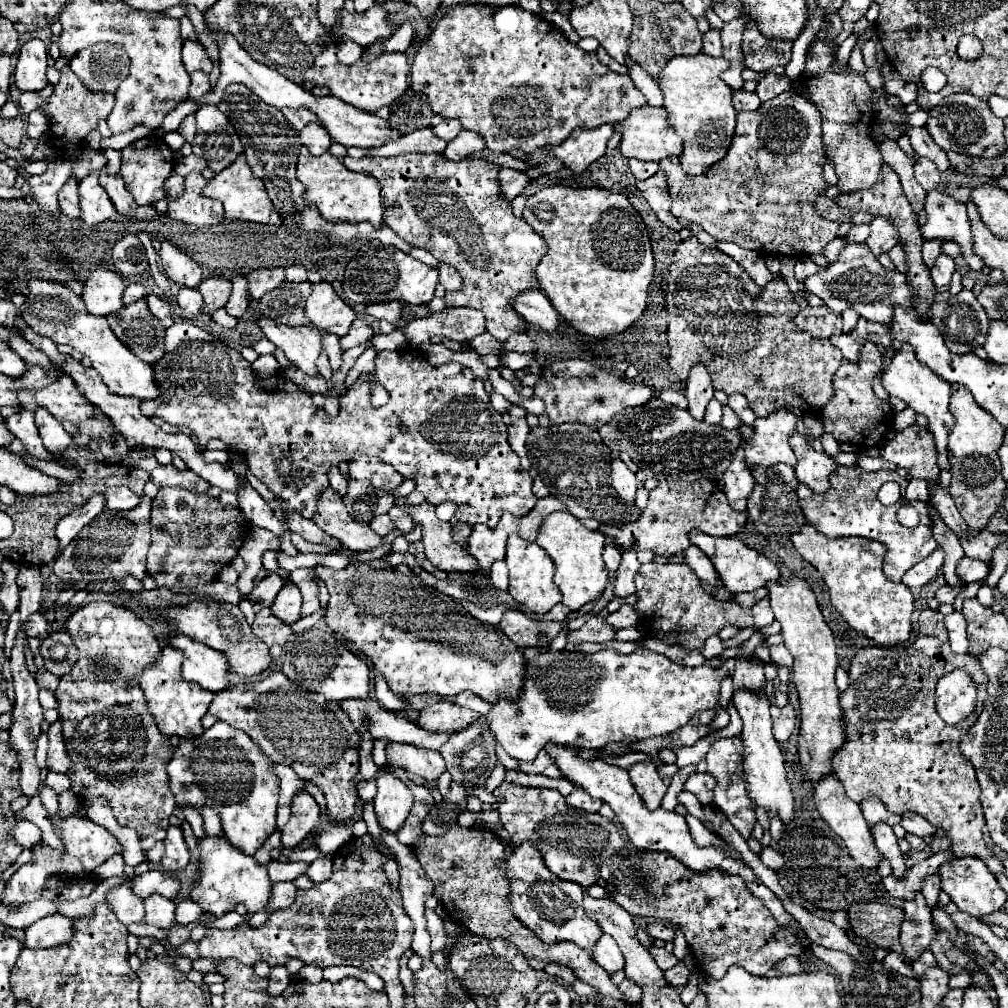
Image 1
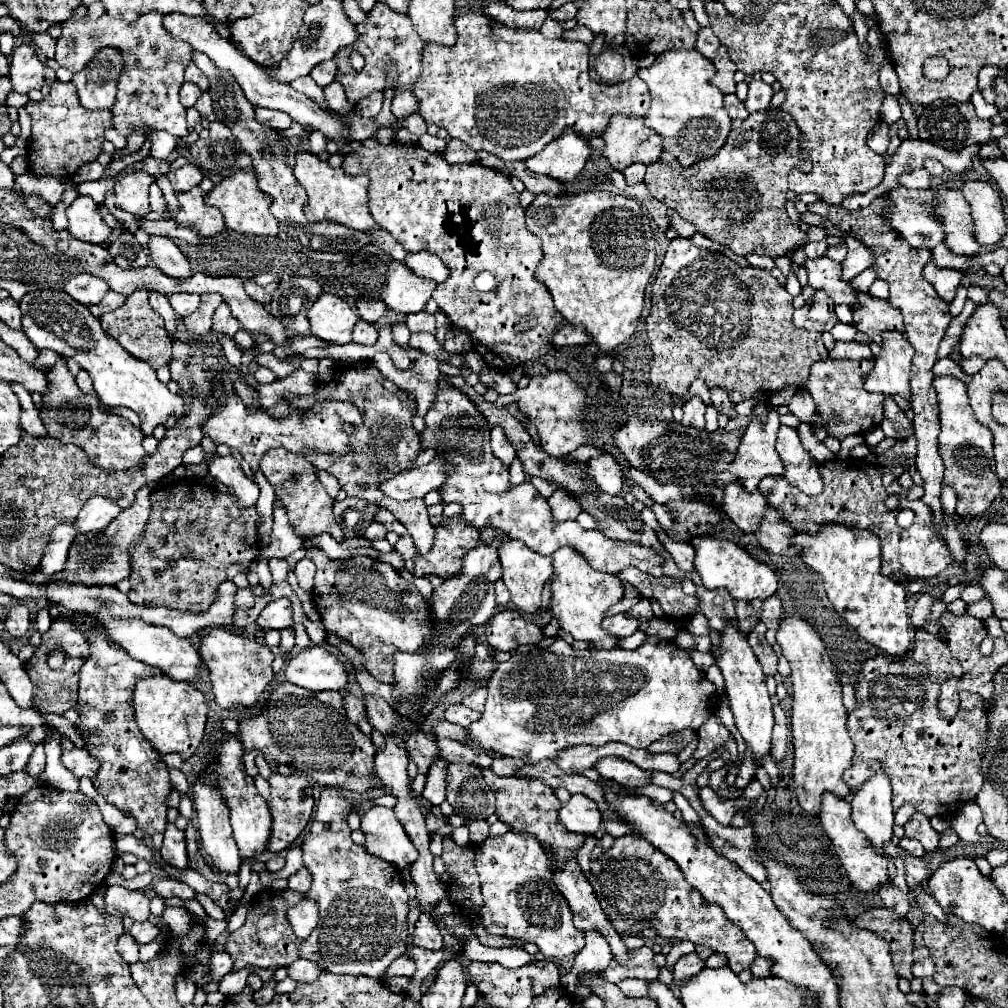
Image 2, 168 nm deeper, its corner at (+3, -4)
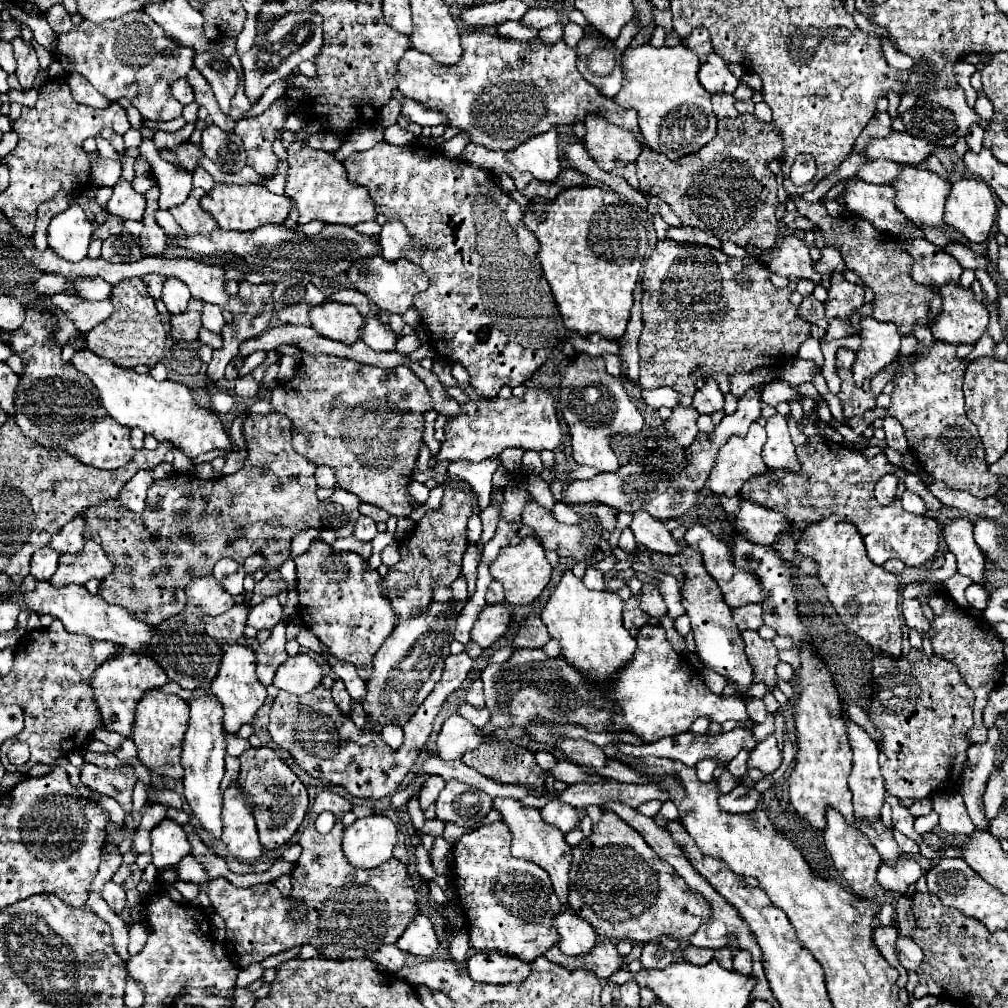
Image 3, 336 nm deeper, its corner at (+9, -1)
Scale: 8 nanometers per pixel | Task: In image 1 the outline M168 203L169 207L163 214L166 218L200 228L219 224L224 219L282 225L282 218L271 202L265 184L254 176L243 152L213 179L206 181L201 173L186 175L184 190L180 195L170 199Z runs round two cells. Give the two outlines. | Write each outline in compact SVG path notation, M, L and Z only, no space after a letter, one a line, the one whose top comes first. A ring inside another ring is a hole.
M243 152L229 167L217 173L213 179L207 180L202 192L205 197L221 201L224 208L224 219L282 225L282 218L271 202L265 184L254 176Z
M191 173L186 175L186 183L184 190L180 195L169 200L166 213L163 215L182 223L192 224L197 227L206 227L221 223L224 220L224 208L221 201L205 197L203 188L205 187L206 179L201 173Z

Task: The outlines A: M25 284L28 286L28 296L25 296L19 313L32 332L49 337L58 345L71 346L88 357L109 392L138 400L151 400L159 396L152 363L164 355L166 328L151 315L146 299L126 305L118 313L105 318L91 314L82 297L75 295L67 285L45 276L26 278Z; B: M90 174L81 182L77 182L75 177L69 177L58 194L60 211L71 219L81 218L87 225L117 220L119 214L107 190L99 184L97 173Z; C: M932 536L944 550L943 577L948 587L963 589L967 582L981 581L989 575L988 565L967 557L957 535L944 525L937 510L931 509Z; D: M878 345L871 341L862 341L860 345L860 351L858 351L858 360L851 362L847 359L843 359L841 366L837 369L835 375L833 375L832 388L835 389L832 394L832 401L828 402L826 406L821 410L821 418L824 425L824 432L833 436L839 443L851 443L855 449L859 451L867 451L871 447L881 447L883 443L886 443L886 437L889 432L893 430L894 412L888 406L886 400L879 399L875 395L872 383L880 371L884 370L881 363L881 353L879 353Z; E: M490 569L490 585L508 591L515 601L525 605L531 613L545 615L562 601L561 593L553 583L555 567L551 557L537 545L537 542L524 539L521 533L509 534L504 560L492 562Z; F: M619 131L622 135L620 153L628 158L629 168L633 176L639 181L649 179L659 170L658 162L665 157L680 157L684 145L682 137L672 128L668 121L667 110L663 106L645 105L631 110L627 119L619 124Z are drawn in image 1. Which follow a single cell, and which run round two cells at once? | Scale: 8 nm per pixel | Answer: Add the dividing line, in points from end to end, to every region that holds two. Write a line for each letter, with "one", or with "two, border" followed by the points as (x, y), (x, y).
A: two, border (106, 318), (112, 332), (134, 354), (151, 364)
B: two, border (78, 182), (77, 192), (80, 217)
C: two, border (965, 555), (956, 564), (955, 570), (966, 582)
D: one
E: two, border (504, 560), (508, 574), (506, 590)
F: two, border (628, 158), (633, 157), (640, 160), (657, 162)

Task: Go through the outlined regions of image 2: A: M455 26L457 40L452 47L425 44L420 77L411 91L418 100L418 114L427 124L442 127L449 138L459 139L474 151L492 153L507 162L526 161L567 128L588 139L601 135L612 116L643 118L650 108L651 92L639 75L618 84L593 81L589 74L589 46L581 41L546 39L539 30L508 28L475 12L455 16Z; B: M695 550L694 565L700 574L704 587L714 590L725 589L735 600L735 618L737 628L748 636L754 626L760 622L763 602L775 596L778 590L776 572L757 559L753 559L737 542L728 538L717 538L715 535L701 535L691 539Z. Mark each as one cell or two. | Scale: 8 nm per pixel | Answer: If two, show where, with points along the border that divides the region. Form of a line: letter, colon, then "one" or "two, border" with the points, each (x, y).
A: one
B: two, border (735, 600), (758, 598), (762, 602)

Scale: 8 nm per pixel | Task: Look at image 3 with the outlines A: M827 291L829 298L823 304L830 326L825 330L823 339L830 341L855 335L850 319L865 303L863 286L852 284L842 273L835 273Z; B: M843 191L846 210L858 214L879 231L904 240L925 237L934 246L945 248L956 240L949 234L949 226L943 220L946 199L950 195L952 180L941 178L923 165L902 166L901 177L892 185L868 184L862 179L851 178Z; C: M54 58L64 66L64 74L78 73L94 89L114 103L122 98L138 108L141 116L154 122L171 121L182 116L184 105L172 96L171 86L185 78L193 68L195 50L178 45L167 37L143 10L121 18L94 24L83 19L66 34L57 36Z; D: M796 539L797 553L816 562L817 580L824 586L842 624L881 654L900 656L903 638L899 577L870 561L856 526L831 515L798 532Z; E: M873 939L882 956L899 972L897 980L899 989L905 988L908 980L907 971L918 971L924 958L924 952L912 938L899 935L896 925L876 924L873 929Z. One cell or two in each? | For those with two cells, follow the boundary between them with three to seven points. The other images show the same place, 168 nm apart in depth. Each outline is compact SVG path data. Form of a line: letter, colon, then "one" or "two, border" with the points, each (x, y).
A: one
B: two, border (893, 185), (896, 192), (894, 204), (922, 230), (924, 236)
C: one
D: one
E: two, border (899, 935), (895, 949), (899, 963), (907, 970)

